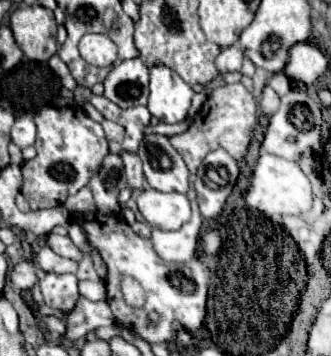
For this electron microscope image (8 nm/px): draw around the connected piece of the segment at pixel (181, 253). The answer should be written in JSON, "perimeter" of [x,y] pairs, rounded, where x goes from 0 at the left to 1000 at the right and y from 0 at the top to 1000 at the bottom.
{"perimeter":[[[586,590],[574,624],[562,624],[550,640],[538,646],[465,640],[453,674],[483,725],[508,736],[562,736],[592,719],[604,635],[610,635],[610,607],[598,601],[598,590]]]}

